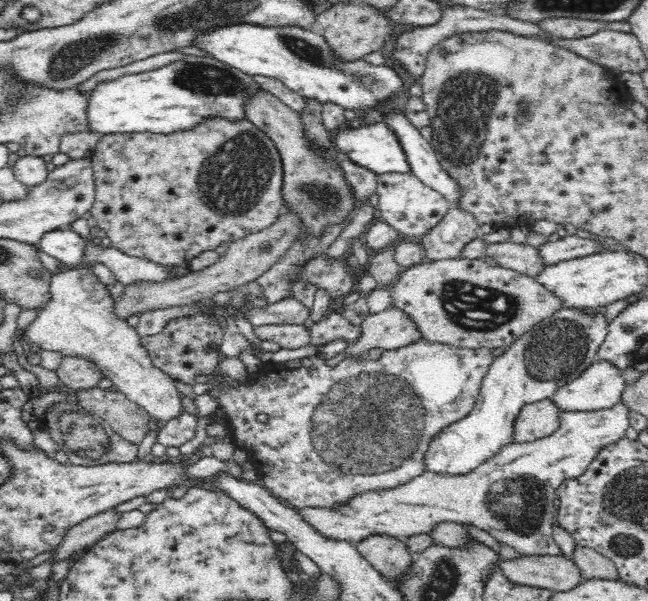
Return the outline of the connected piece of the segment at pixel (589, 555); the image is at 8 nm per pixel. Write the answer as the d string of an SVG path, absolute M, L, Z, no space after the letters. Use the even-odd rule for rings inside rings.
M576 546L572 559L586 580L597 578L617 581L620 579L616 565L608 557L590 547Z

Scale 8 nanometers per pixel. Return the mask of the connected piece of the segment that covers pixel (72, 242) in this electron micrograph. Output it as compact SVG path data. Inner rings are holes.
M70 229L44 233L39 242L39 250L59 260L66 269L75 269L89 263L85 260L86 241Z

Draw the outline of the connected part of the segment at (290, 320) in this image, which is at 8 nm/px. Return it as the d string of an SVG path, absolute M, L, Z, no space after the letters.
M290 297L263 308L254 307L247 314L247 320L256 326L269 324L303 325L310 317L311 312L311 308Z

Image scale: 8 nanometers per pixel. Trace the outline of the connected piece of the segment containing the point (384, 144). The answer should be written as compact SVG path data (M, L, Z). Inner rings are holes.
M384 122L370 124L369 126L347 125L333 134L334 144L340 152L344 152L348 159L358 163L364 168L369 168L381 175L384 173L410 173L411 166L408 157L404 153L404 148L400 144L394 131Z

